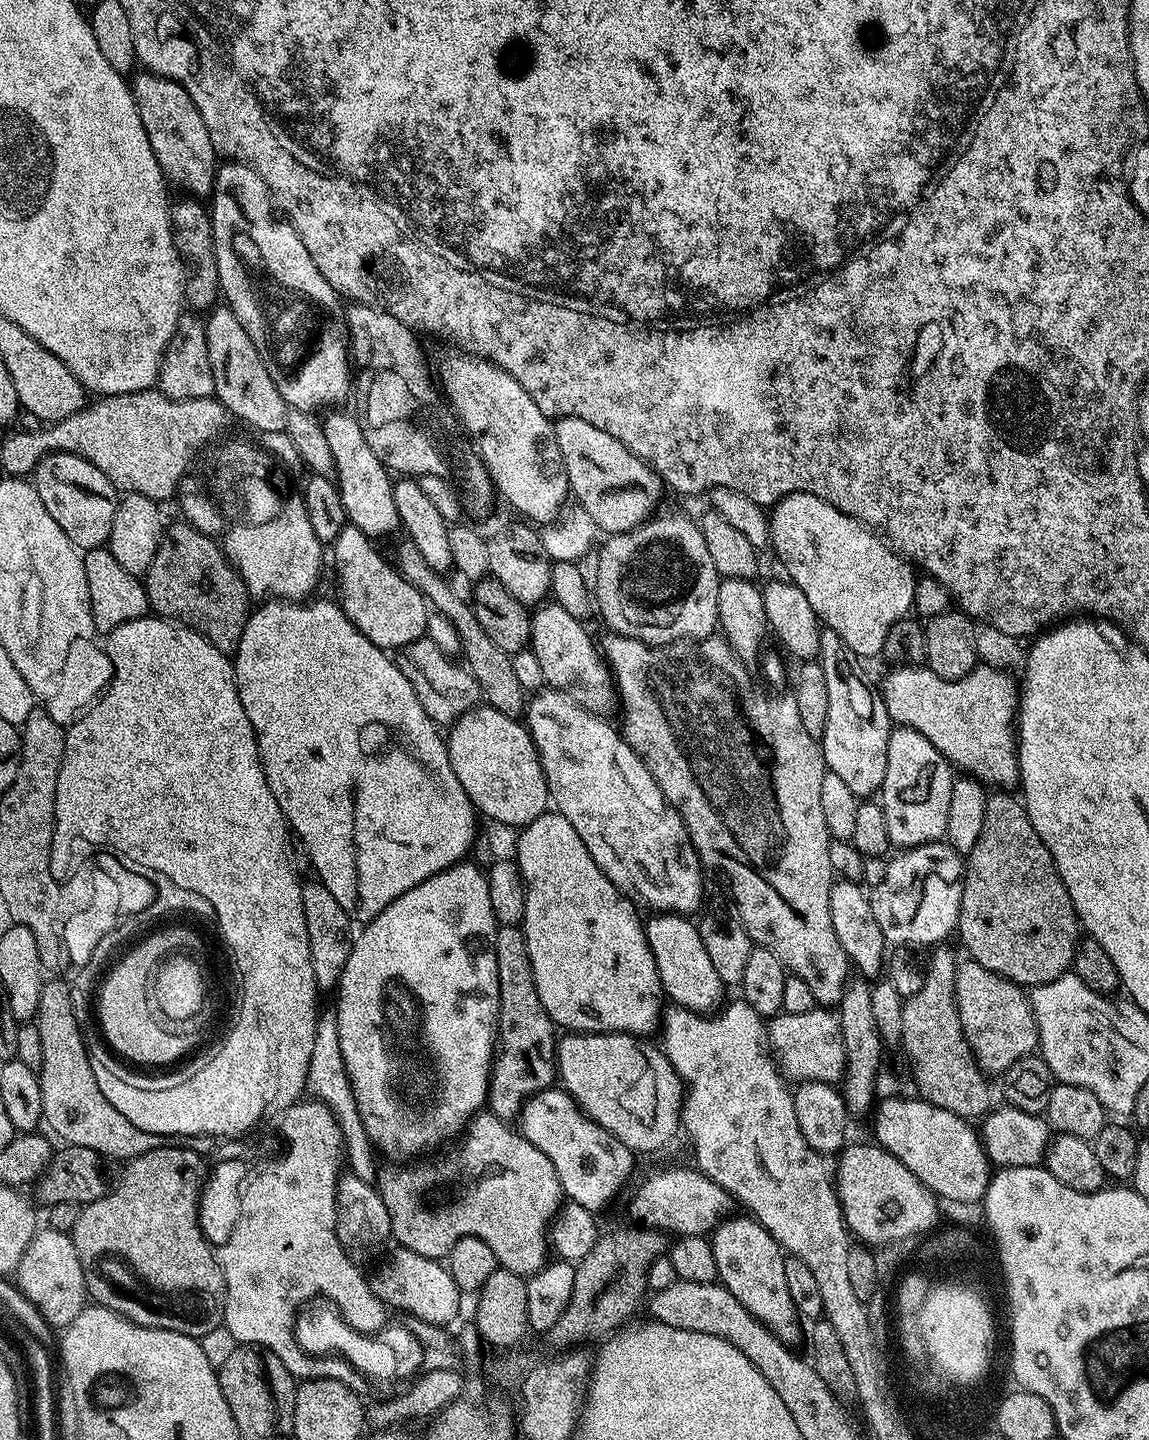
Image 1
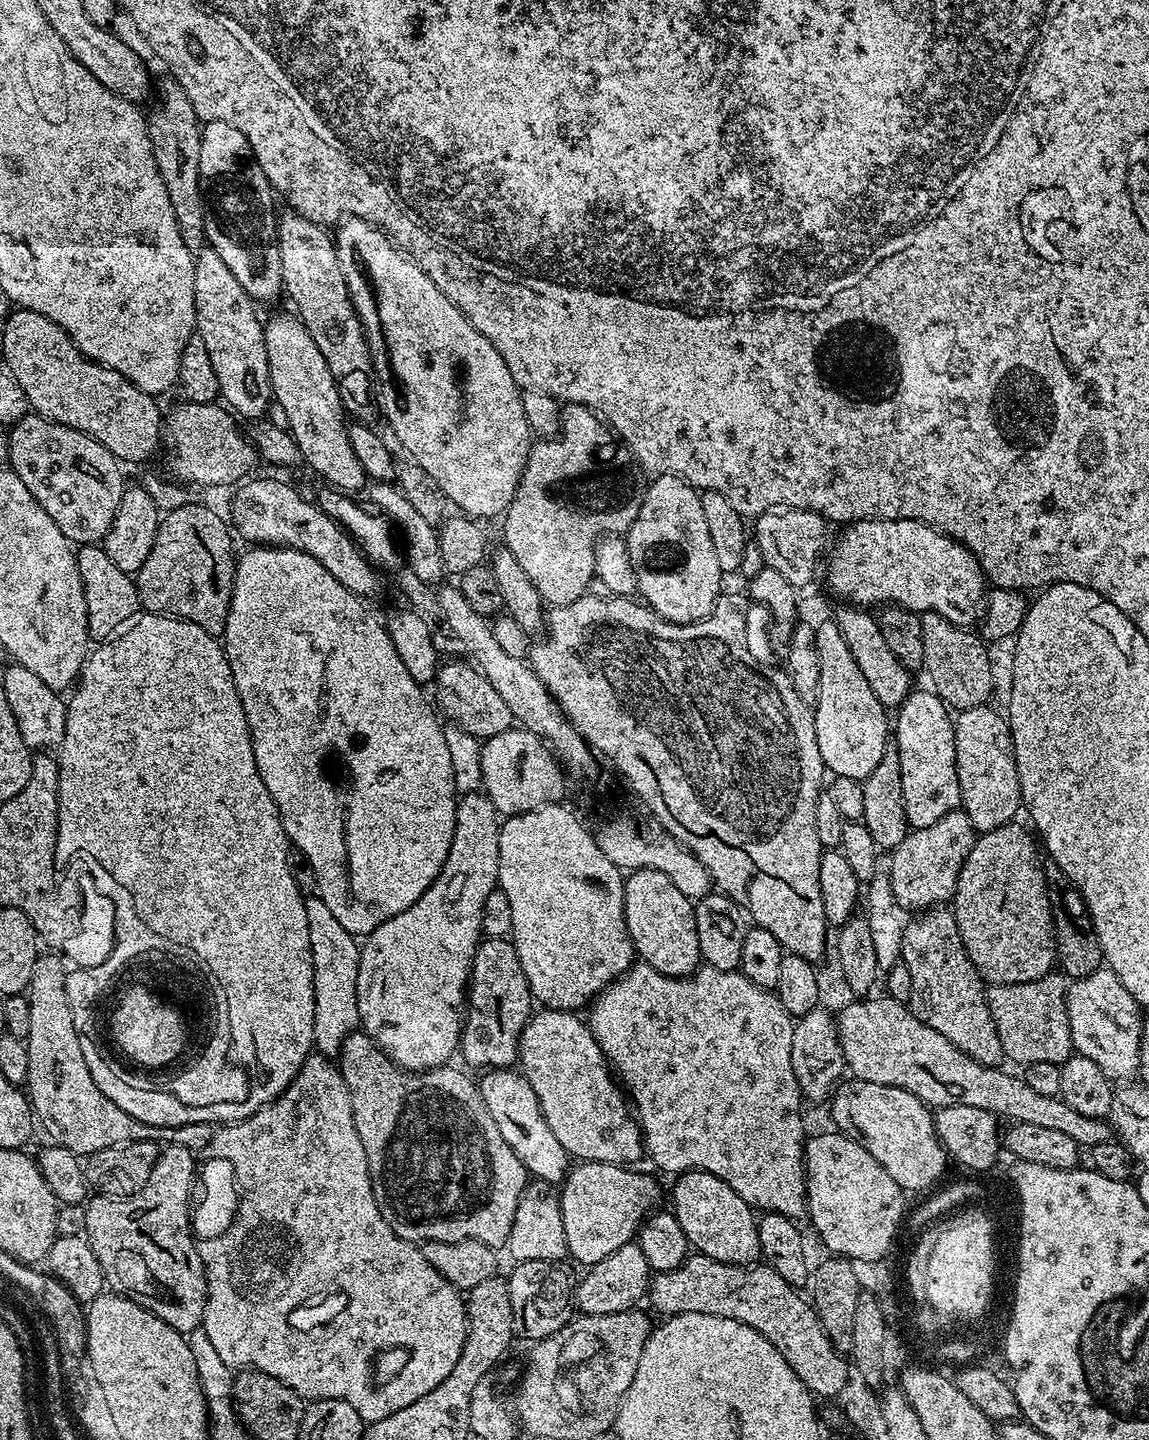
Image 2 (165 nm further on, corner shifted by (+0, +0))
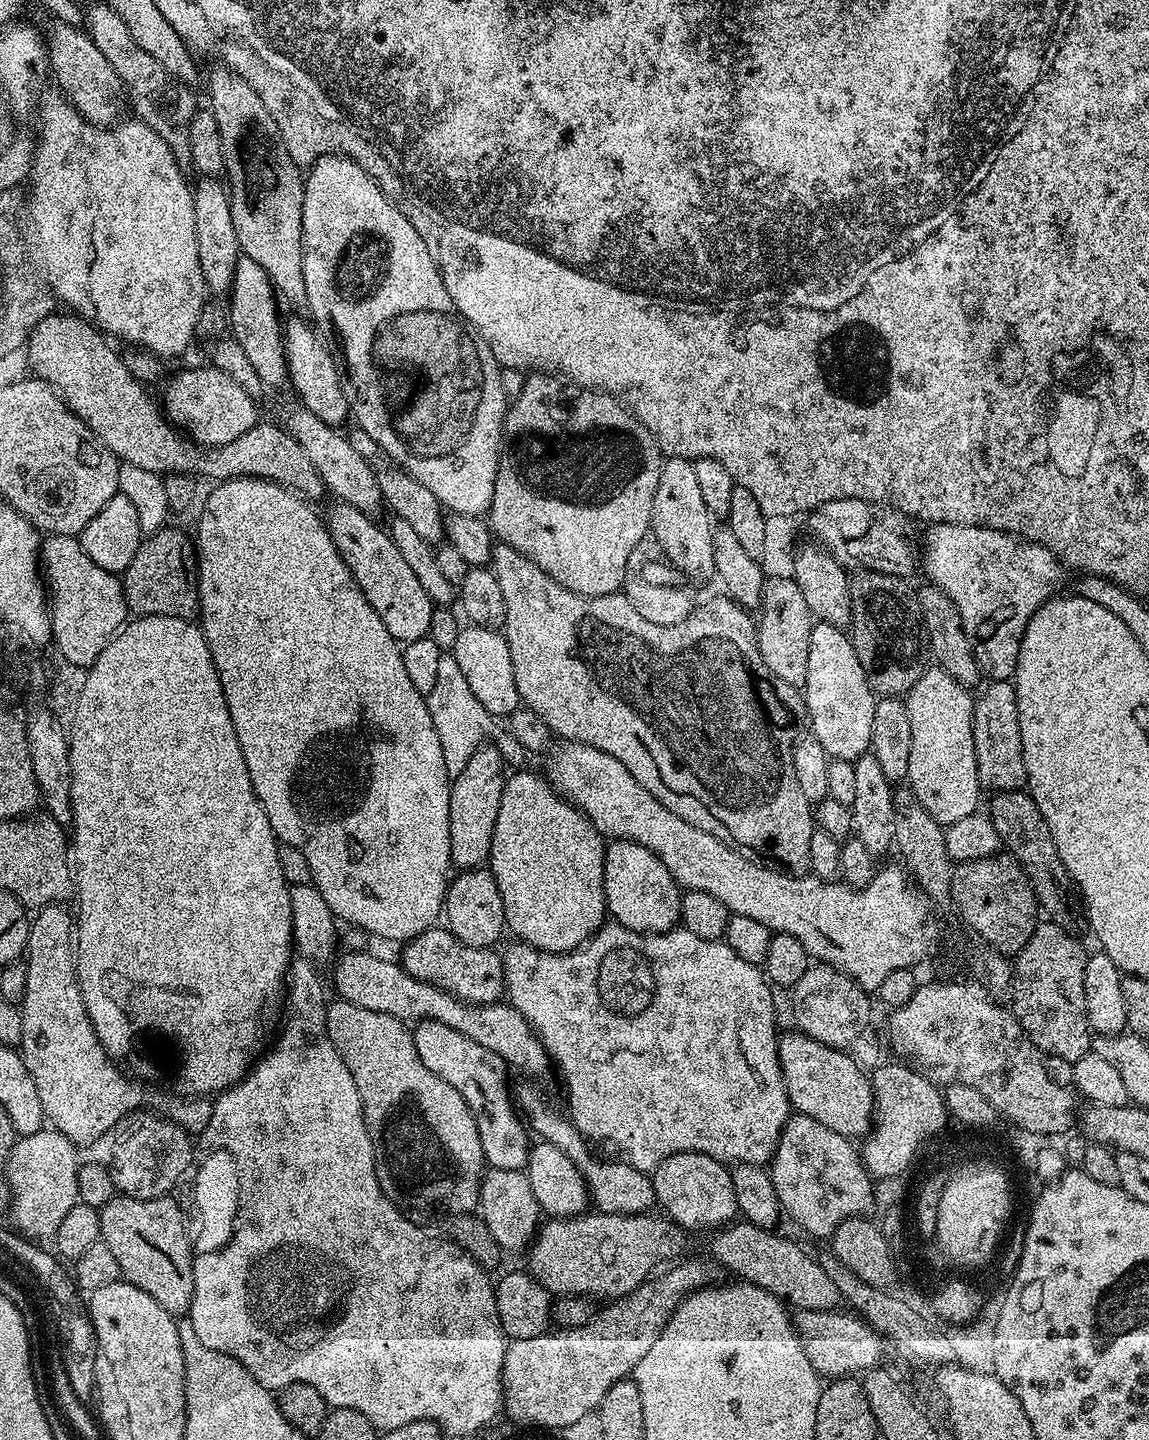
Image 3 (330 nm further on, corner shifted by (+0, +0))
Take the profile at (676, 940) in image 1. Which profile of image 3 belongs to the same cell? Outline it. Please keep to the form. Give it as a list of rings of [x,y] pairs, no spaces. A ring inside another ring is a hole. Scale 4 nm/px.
[[[613,840],[604,849],[604,899],[608,902],[607,915],[623,928],[635,932],[668,932],[681,923],[680,897],[682,889],[666,866],[646,846],[633,840]]]

